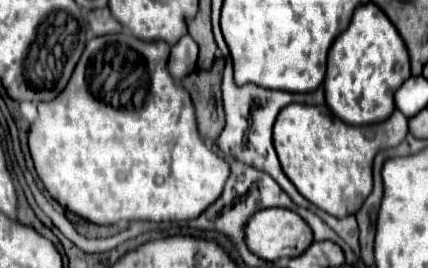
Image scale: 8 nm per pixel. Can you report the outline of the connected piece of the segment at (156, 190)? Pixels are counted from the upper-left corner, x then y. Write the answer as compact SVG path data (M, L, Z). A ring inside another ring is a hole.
M122 33L92 37L86 43L86 49L80 57L80 63L76 65L76 69L72 73L72 79L70 79L68 87L54 101L38 103L38 119L30 127L28 145L30 145L32 159L34 159L34 167L40 175L40 179L42 179L42 183L46 185L48 193L54 199L60 201L60 205L64 205L66 209L74 211L76 215L80 215L80 217L84 217L92 223L98 223L98 225L114 225L118 221L156 221L156 223L160 223L160 221L190 221L190 219L196 219L198 215L204 213L204 209L208 209L222 195L224 183L230 175L230 167L218 153L214 153L204 143L204 139L200 139L192 99L190 99L188 91L184 91L184 87L180 83L176 83L172 79L172 75L168 75L168 65L166 65L168 55L170 55L170 45L164 43L164 41L140 41L132 35L128 35L128 43L126 43L126 35L122 35ZM122 71L124 71L126 79L134 77L134 83L128 83L128 81L122 83Z

